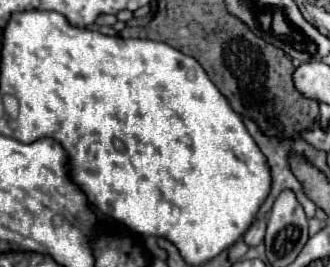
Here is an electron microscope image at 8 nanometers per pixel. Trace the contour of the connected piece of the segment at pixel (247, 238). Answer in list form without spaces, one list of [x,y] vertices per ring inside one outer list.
[[[258,220],[256,224],[252,224],[252,228],[244,234],[244,242],[252,248],[252,246],[258,246],[262,240],[264,240],[264,232],[266,232],[266,222],[264,220]]]

